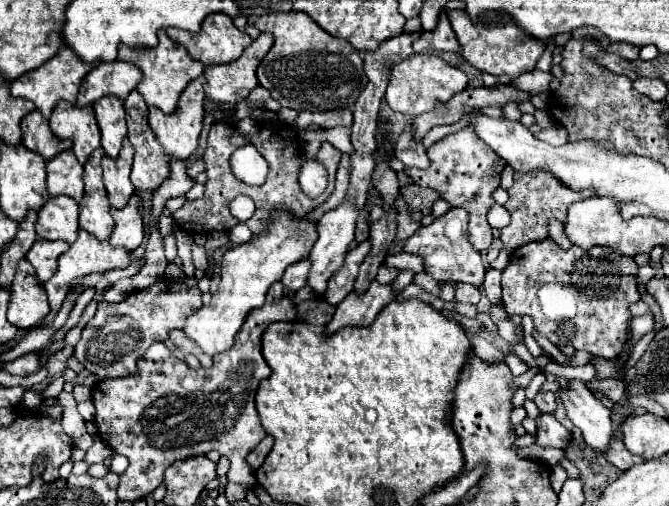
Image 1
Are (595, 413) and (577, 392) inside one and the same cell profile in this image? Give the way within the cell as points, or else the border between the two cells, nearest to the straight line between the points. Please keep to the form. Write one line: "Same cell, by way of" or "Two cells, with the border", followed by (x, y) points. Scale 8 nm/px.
Same cell, by way of (588, 401)

